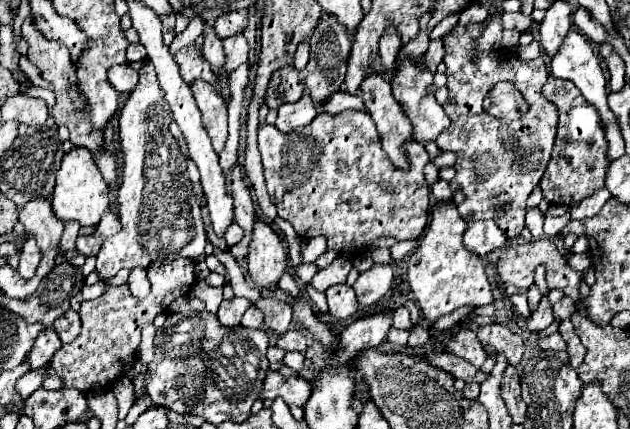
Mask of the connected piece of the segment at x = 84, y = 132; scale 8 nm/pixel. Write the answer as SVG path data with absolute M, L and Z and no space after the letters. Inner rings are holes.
M27 16L21 27L21 34L25 36L25 40L29 42L29 60L41 70L41 76L49 82L55 84L55 96L57 96L57 104L55 108L51 108L51 116L55 118L57 126L67 126L69 132L71 132L71 142L75 146L85 146L93 152L99 152L99 150L105 150L103 146L103 132L95 130L91 120L85 120L85 102L83 102L83 96L79 94L79 82L77 82L77 70L71 62L71 54L67 50L65 44L61 44L59 40L47 40L35 26L33 18Z

